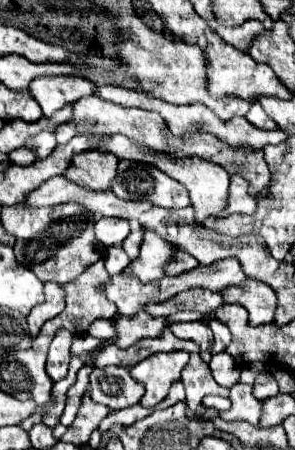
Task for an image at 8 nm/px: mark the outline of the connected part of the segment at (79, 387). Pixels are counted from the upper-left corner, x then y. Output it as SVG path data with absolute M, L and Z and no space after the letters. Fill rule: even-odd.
M82 367L82 369L78 371L76 383L74 383L74 385L68 389L68 393L66 393L66 407L64 407L64 413L62 413L62 417L60 417L60 421L62 421L66 427L72 425L72 421L74 421L74 417L76 417L76 411L78 411L78 407L80 407L80 399L82 399L82 395L84 395L86 389L88 389L90 371L92 371L92 367Z

